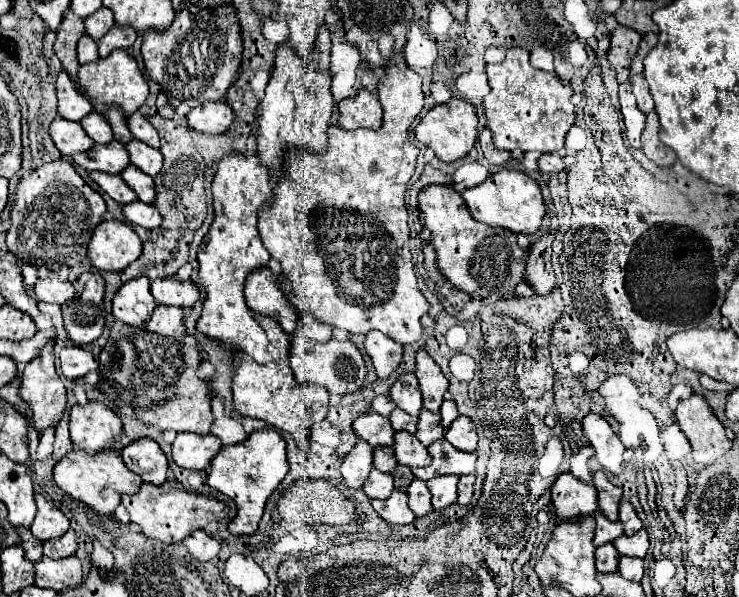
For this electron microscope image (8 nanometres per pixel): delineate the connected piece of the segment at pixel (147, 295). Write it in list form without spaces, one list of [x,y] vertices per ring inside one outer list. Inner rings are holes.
[[[137,277],[127,281],[113,297],[113,315],[117,321],[123,321],[127,325],[143,325],[153,309],[155,299],[149,291],[149,279]]]

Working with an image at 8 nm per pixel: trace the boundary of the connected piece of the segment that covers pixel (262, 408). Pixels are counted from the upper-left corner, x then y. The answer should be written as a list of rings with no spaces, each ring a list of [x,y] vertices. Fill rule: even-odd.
[[[255,313],[255,321],[269,335],[271,363],[259,365],[251,357],[239,353],[239,365],[233,375],[233,405],[241,415],[263,419],[277,429],[293,435],[299,449],[309,449],[309,429],[313,423],[323,421],[329,411],[329,391],[321,385],[301,385],[289,367],[291,337],[271,317]]]

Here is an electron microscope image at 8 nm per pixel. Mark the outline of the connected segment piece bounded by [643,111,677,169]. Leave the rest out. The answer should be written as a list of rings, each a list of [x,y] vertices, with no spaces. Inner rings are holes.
[[[651,111],[651,113],[647,115],[647,127],[645,127],[645,131],[643,131],[643,153],[645,153],[651,161],[655,161],[659,167],[669,169],[669,167],[675,165],[677,155],[675,155],[673,149],[669,149],[667,145],[663,145],[663,143],[659,141],[659,127],[661,127],[661,125],[659,125],[659,117],[657,117],[655,111]]]

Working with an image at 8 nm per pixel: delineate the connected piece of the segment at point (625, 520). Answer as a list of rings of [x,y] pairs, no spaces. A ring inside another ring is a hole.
[[[623,501],[621,507],[619,507],[619,521],[623,523],[625,527],[625,535],[635,535],[643,525],[641,525],[641,519],[637,517],[633,505],[629,501]]]

